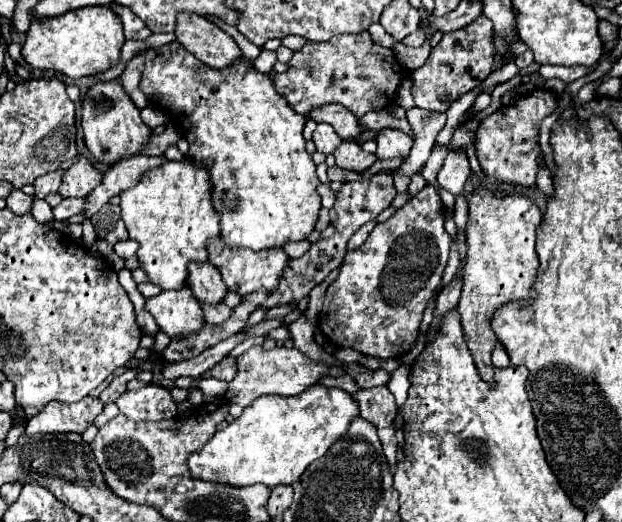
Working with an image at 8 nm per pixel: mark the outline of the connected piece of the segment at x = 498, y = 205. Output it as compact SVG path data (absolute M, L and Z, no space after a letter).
M476 188L468 196L468 256L464 268L464 286L458 302L458 312L462 318L462 332L468 350L480 376L492 384L492 350L496 336L490 328L490 320L502 304L510 300L528 300L532 296L530 288L538 272L538 254L534 250L536 228L540 226L540 208L522 194L496 196L484 188Z

